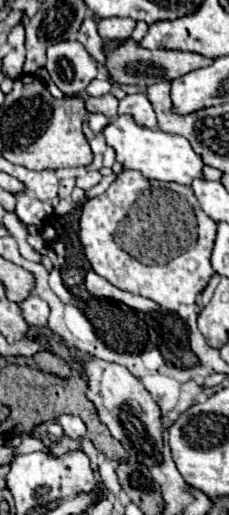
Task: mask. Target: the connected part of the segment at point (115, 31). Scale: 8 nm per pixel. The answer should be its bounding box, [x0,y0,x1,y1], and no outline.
[97,17,135,41]

